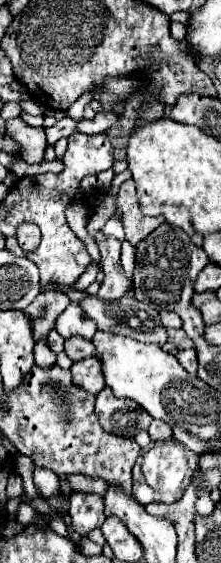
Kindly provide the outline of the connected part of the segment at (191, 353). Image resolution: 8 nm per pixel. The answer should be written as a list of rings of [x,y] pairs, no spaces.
[[[183,349],[177,353],[177,361],[181,363],[181,367],[189,373],[189,375],[195,375],[197,371],[197,353],[195,349]]]

